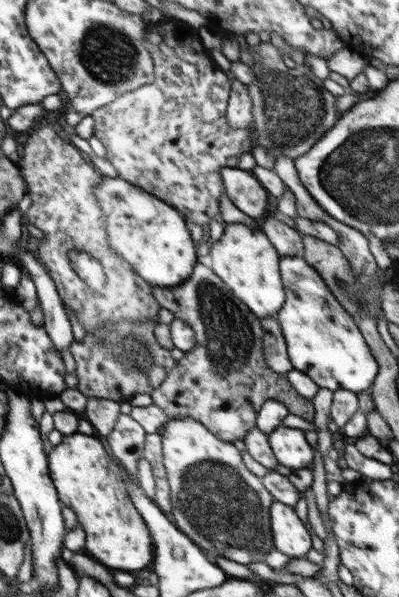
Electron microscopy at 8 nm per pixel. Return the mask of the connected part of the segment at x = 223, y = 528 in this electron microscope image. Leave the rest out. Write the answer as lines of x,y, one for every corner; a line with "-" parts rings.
191,417
170,419
161,434
163,463
174,508
168,515
177,529
205,553
215,552
244,565
265,562
266,555
275,549
270,524
272,495
262,484
262,478
248,471
233,442
216,437
203,423

